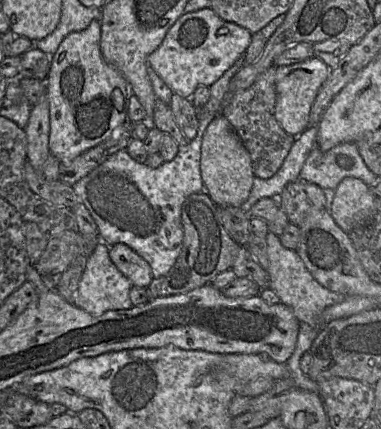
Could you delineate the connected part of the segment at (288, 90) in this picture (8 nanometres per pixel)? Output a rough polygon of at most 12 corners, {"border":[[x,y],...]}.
{"border":[[315,55],[276,67],[275,118],[296,138],[329,66]]}

